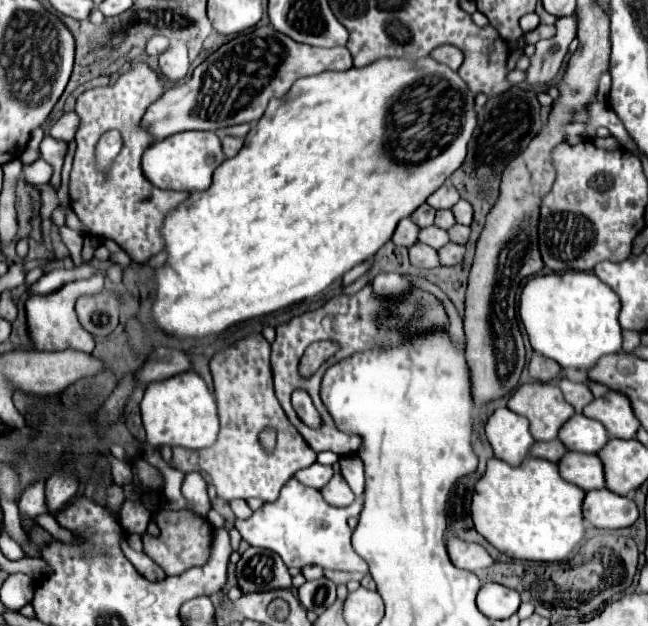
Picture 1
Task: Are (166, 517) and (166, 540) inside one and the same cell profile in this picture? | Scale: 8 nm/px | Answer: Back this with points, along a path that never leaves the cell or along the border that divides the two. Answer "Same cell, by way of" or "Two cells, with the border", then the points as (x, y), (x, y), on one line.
Same cell, by way of (165, 528)

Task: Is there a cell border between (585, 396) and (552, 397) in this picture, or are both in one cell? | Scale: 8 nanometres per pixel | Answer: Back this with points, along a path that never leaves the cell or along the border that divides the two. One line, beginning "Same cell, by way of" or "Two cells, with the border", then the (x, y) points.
Two cells, with the border (556, 382), (557, 385), (560, 387), (562, 394), (564, 395), (564, 400), (566, 400), (568, 404), (571, 404), (574, 407), (575, 413)

